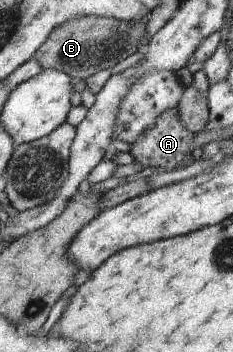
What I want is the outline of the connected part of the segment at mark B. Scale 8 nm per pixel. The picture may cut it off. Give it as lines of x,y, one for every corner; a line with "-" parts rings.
86,16
57,27
46,43
40,47
34,58
44,68
54,68
68,72
75,79
88,79
91,75
114,67
123,59
137,54
139,47
148,45
148,25
150,19
125,22
118,18

